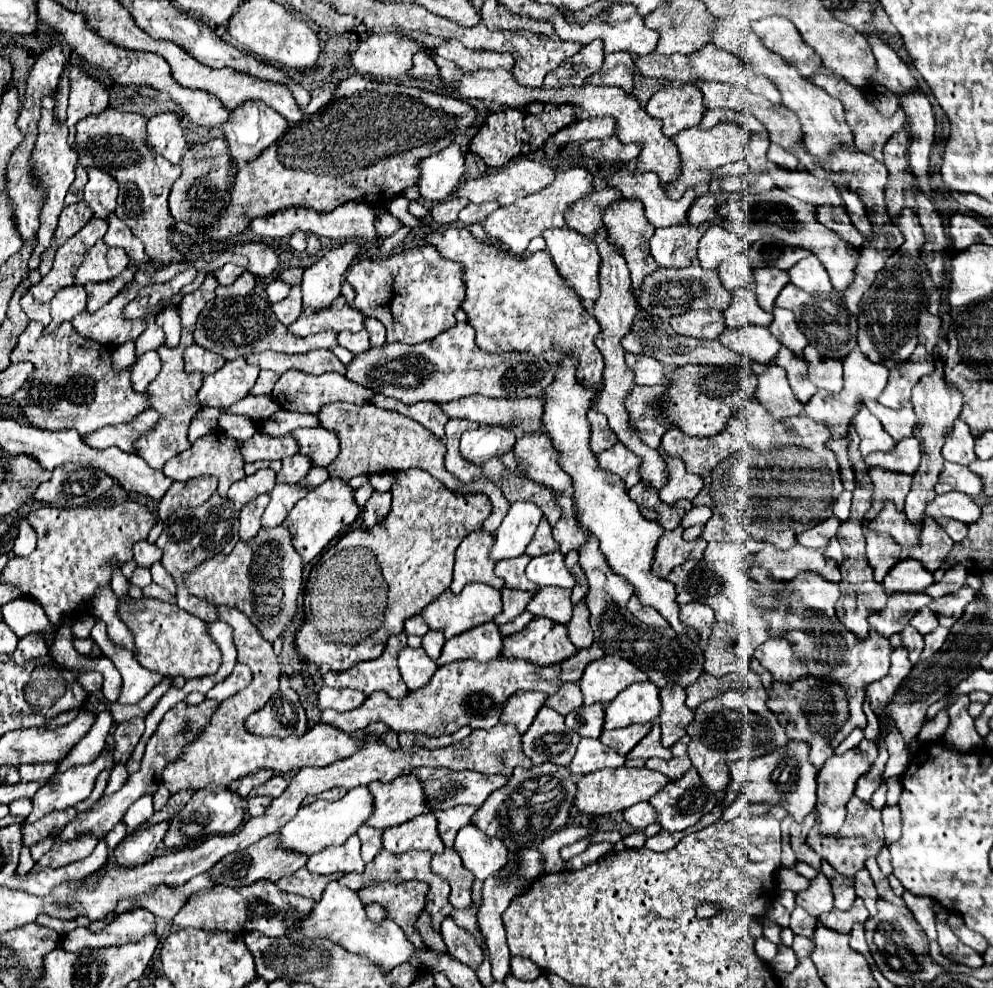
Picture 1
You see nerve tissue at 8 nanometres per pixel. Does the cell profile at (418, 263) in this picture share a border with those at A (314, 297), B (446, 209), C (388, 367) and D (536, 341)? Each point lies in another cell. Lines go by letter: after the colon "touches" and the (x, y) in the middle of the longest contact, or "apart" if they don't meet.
A: touches (347, 271)
B: apart
C: touches (423, 341)
D: touches (457, 262)

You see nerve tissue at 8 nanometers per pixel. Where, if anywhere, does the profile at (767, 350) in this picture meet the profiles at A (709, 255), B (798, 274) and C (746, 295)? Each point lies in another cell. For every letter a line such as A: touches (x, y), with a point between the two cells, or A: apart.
A: apart
B: apart
C: touches (747, 325)

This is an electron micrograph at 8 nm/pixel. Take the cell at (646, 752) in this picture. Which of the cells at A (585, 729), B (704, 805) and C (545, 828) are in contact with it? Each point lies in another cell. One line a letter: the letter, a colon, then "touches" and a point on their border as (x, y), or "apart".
A: apart
B: apart
C: apart

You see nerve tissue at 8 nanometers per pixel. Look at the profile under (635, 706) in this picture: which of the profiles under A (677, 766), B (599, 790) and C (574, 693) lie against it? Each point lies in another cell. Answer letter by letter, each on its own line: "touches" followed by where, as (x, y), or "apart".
A: apart
B: apart
C: apart

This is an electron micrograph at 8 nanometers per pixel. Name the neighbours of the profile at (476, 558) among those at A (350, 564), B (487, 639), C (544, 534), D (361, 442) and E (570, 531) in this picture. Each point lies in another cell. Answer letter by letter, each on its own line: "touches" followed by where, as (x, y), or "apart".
A: touches (454, 555)
B: apart
C: apart
D: touches (487, 531)
E: apart

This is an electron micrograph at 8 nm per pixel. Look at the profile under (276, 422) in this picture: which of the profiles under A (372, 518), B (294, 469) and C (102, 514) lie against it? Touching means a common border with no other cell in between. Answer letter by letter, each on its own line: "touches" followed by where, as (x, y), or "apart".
A: apart
B: apart
C: apart

